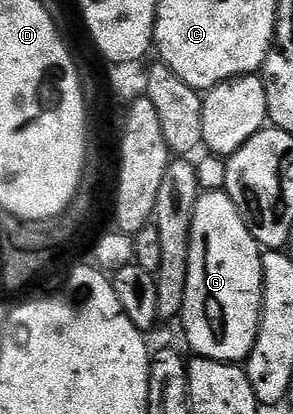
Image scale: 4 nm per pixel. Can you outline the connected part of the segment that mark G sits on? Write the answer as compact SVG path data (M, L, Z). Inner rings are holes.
M226 191L218 193L200 192L197 199L197 207L193 211L193 223L191 224L191 242L189 243L189 283L185 287L185 303L181 314L183 321L183 333L191 344L192 354L200 357L208 357L211 361L230 361L232 363L246 362L247 357L253 351L255 340L259 334L259 319L263 316L263 253L261 247L253 239L253 235L247 226L247 220L239 213L239 208L233 203L233 199Z

